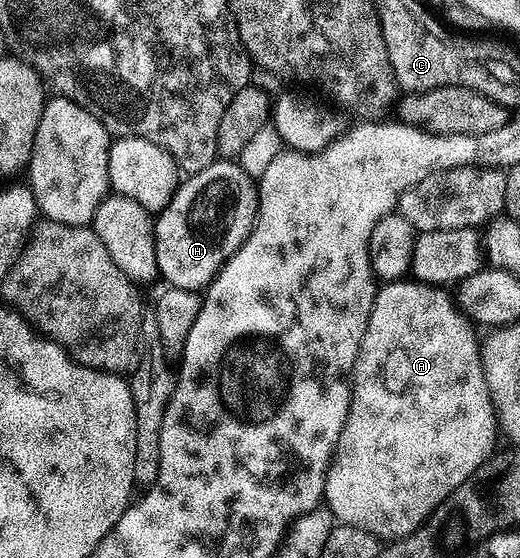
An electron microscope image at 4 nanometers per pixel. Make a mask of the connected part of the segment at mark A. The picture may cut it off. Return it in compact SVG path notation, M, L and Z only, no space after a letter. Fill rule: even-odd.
M390 280L379 285L374 295L372 312L368 316L368 328L364 328L364 340L360 340L360 352L354 361L354 372L350 376L350 407L338 446L334 449L334 457L326 470L324 502L341 525L364 528L364 532L372 532L372 536L379 540L407 538L413 530L425 526L434 509L490 459L496 450L494 441L500 438L498 418L494 414L494 405L482 372L479 335L474 335L475 327L470 319L458 309L451 297L449 299L446 296L446 292L445 289L427 286L417 280Z

